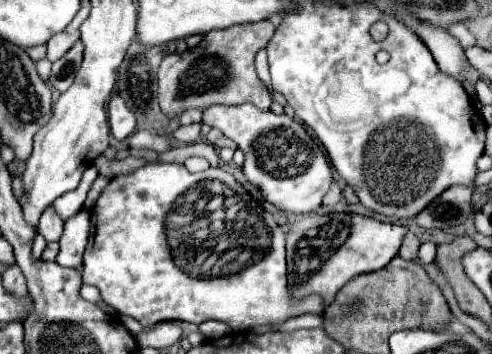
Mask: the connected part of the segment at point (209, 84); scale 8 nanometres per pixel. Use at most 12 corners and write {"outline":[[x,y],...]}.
{"outline":[[271,21],[209,31],[167,55],[161,111],[247,101],[267,111],[255,73]]}

